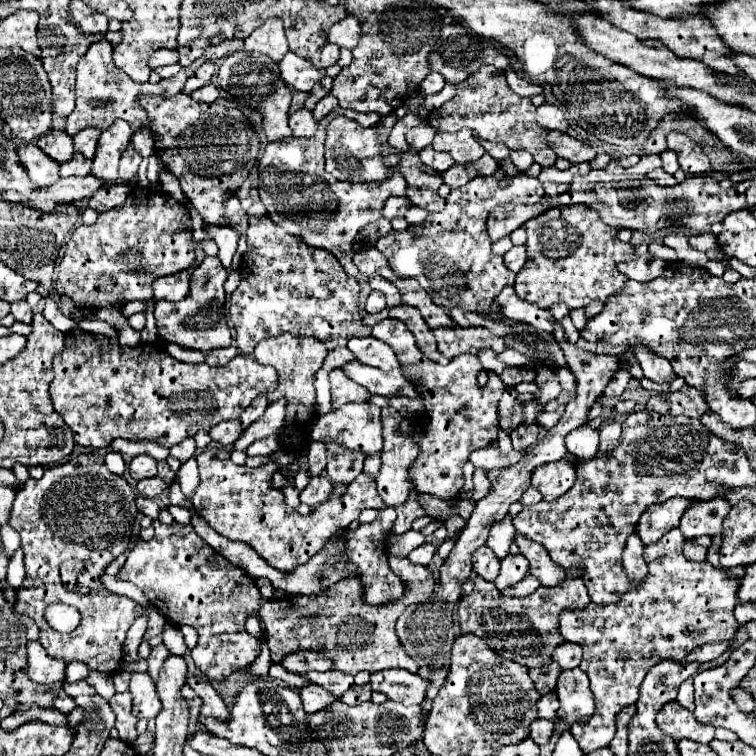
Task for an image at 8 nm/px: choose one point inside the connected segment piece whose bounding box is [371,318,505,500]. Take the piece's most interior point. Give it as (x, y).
(463, 415)

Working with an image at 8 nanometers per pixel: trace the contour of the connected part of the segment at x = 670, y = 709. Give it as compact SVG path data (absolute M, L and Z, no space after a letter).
M669 702L661 708L657 724L677 742L687 738L699 744L707 744L713 740L715 734L715 728L711 724L701 724L693 712L685 710L677 702Z

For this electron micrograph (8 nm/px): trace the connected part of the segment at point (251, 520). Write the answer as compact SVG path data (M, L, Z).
M219 446L205 448L197 456L197 462L201 484L193 492L191 500L195 512L221 536L247 542L269 566L285 572L293 570L297 564L307 562L329 542L329 538L357 520L361 510L385 506L385 502L377 494L375 480L361 474L347 486L343 498L331 498L317 506L309 516L301 516L285 504L283 492L279 488L273 488L271 476L277 472L277 466L273 462L259 468L235 466L229 458L229 450Z

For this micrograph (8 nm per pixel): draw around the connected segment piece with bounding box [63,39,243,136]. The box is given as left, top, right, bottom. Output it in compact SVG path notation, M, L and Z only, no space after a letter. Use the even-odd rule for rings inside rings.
M232 39L225 40L216 46L212 46L206 53L195 60L191 65L185 67L181 72L175 76L162 79L157 84L151 82L133 82L125 72L121 72L113 58L111 58L111 50L113 46L107 40L95 42L89 46L89 50L85 52L85 56L79 60L77 64L77 102L75 102L75 110L65 118L65 128L63 132L69 136L75 136L79 130L85 128L99 128L105 130L107 126L111 126L113 120L123 118L131 124L133 130L141 128L141 126L149 126L149 118L147 112L143 110L143 106L139 104L139 96L141 94L157 94L157 96L174 96L180 93L189 76L191 76L204 62L214 62L217 59L225 58L233 52L241 51L243 48L243 40ZM91 100L101 100L103 106L91 106Z

